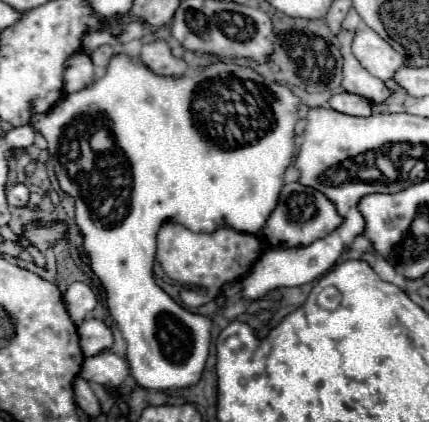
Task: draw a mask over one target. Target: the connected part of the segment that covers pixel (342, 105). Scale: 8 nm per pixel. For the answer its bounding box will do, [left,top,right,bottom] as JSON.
[329,92,371,116]

